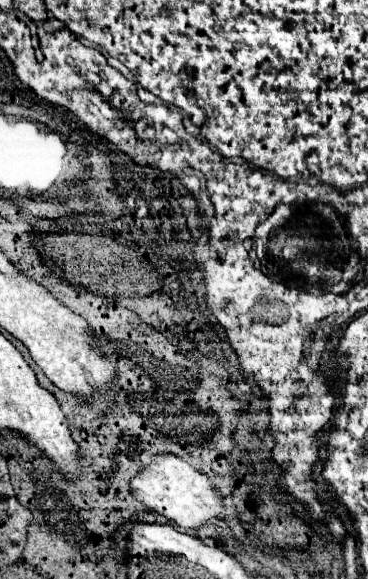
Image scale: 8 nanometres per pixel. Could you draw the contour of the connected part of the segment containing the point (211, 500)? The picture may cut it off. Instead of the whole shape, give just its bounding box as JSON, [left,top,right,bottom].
[130,454,224,528]

